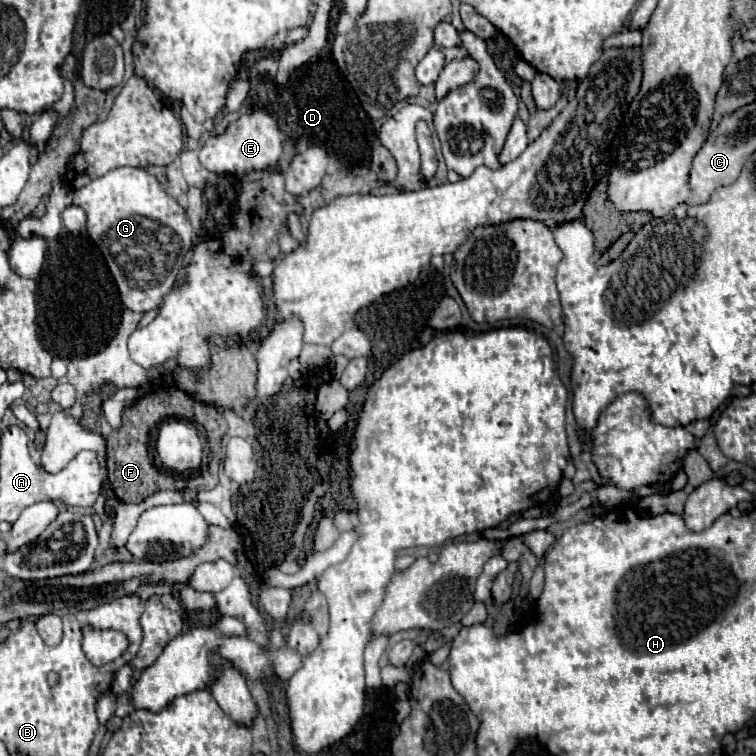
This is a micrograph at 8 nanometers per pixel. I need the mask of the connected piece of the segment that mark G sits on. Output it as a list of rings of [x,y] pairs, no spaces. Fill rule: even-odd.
[[[116,168],[108,174],[92,180],[88,186],[74,192],[74,204],[86,212],[86,232],[94,244],[100,244],[100,252],[104,252],[104,260],[114,276],[118,286],[122,304],[132,312],[148,312],[160,304],[168,286],[172,288],[176,276],[182,272],[186,252],[192,244],[192,226],[184,208],[172,200],[166,188],[152,176],[146,168]]]

